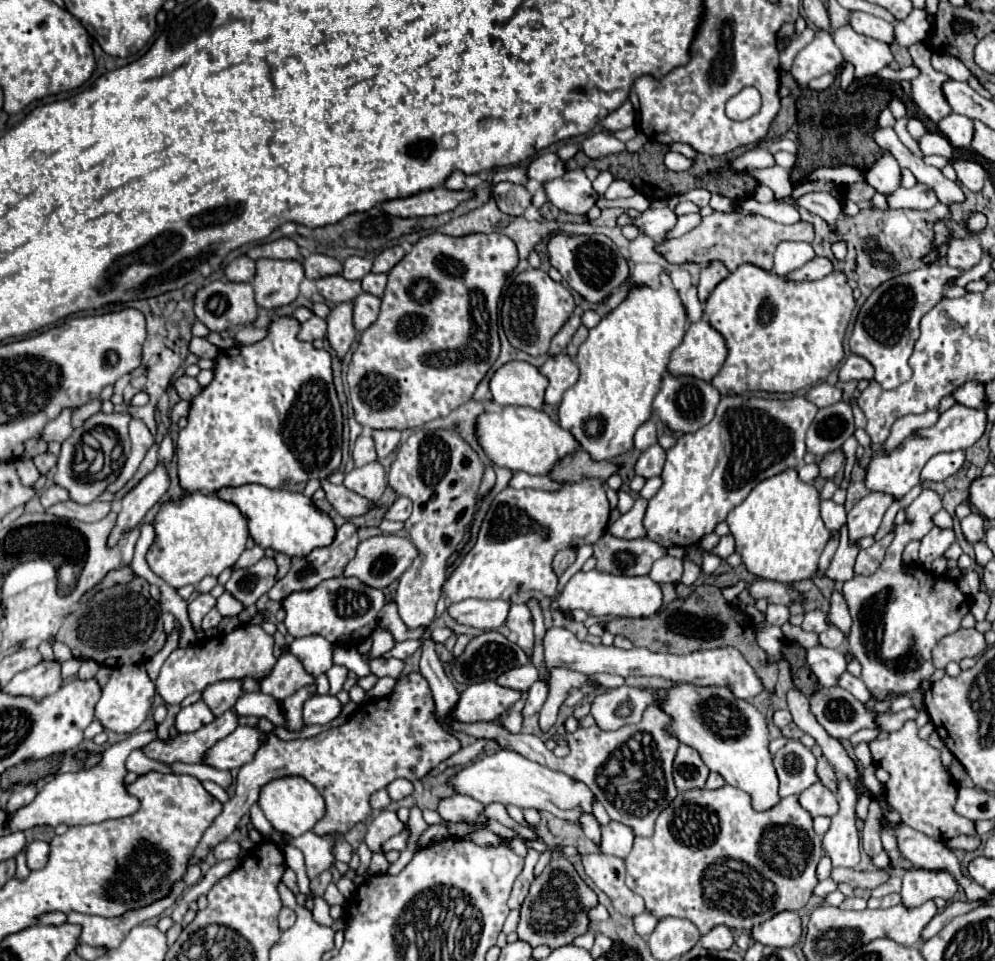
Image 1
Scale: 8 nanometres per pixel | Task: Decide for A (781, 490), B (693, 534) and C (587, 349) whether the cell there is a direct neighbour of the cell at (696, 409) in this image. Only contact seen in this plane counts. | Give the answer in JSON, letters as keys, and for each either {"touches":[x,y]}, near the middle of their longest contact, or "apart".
{"A":"apart","B":{"touches":[706,424]},"C":{"touches":[657,393]}}

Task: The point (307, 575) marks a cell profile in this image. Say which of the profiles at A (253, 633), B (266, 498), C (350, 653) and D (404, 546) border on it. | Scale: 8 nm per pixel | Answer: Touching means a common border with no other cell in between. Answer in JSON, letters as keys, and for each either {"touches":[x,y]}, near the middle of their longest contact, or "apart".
{"A":"apart","B":{"touches":[317,548]},"C":"apart","D":{"touches":[352,558]}}

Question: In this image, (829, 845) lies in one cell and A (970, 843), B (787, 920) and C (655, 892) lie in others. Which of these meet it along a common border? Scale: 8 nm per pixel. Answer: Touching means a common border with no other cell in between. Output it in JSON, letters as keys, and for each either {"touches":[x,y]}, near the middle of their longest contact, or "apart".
{"A":"apart","B":"apart","C":{"touches":[821,845]}}

